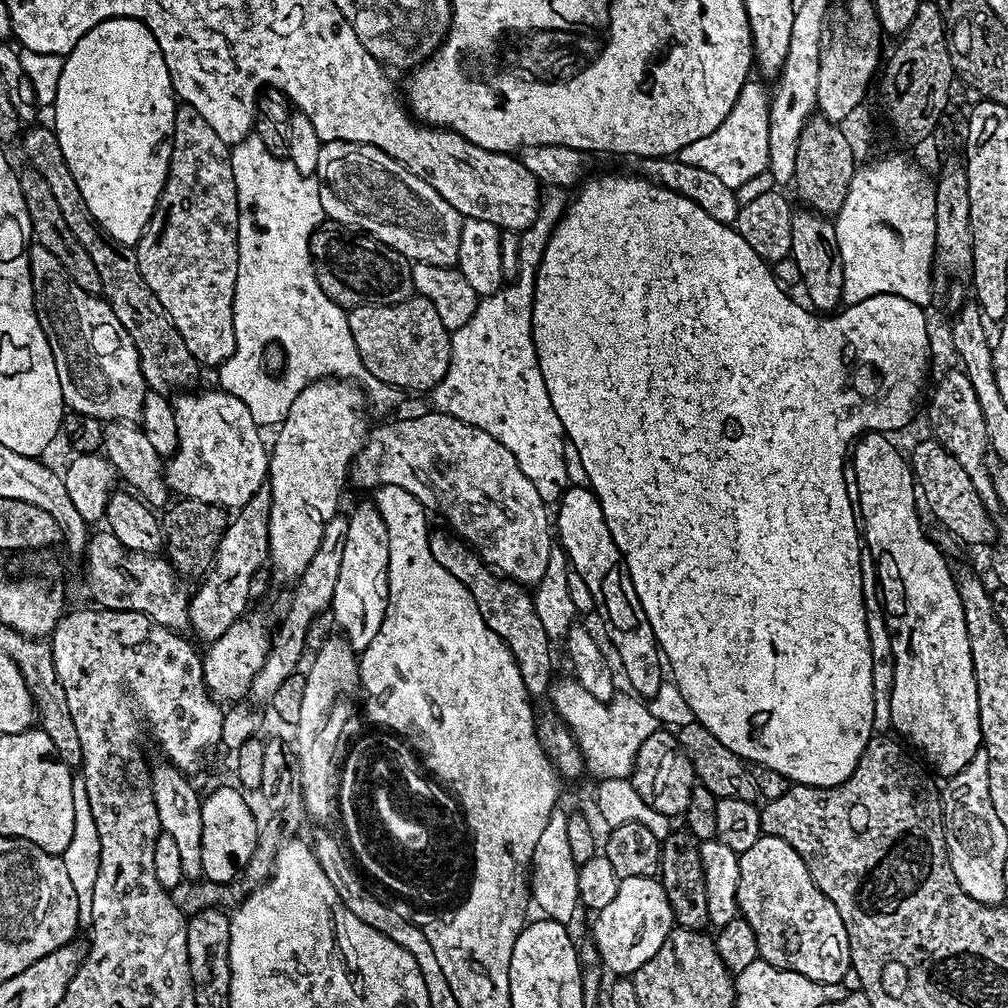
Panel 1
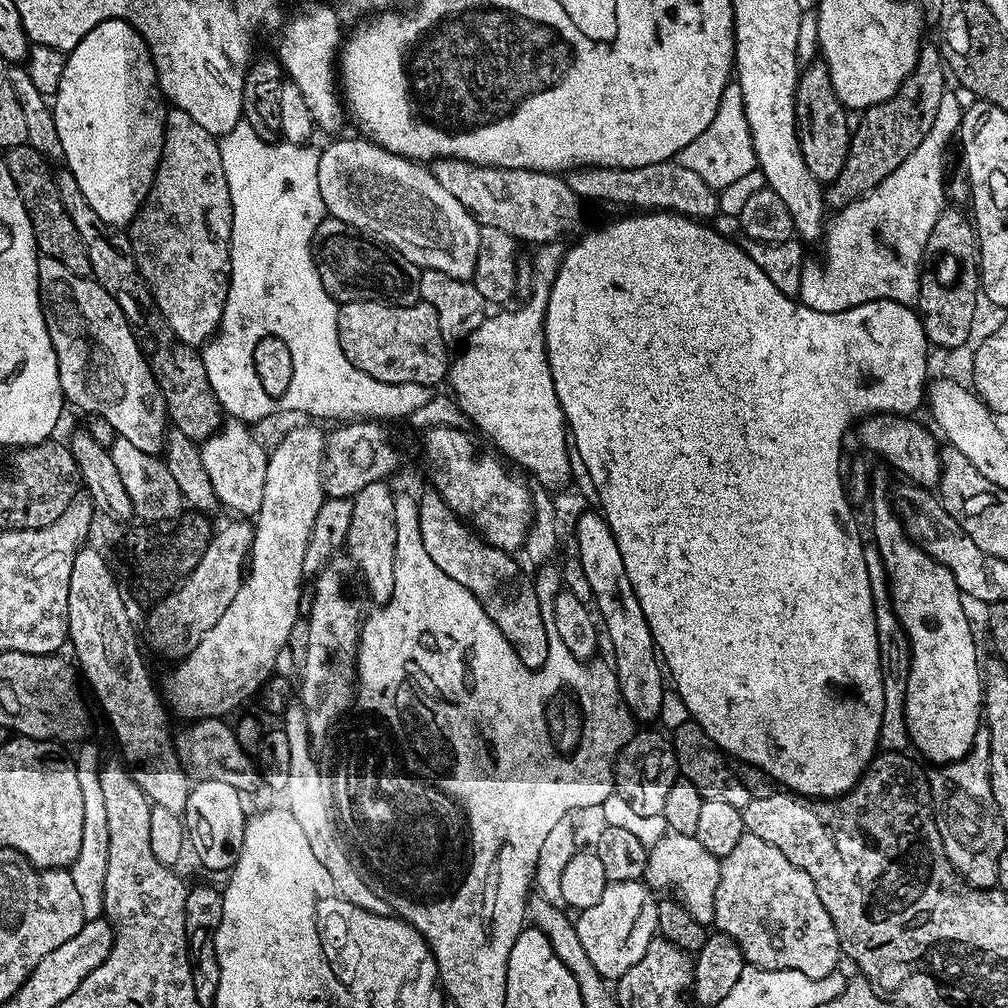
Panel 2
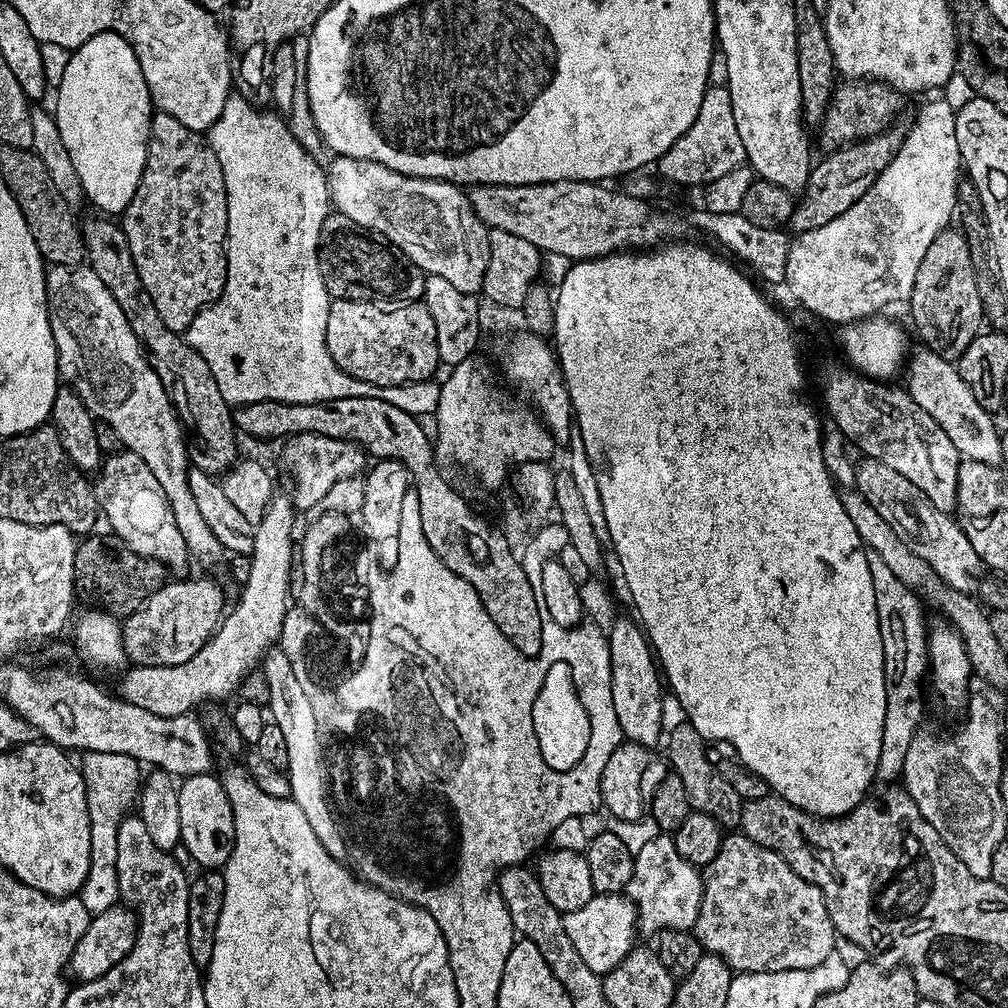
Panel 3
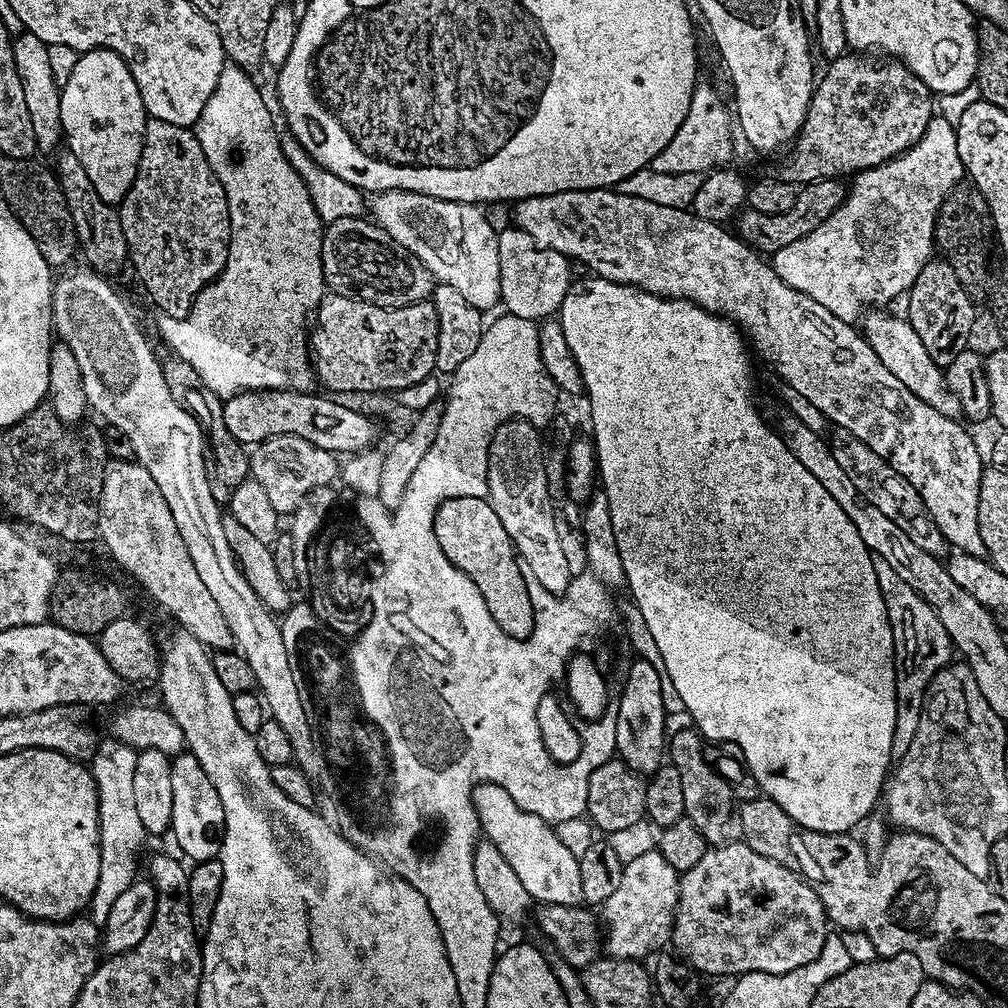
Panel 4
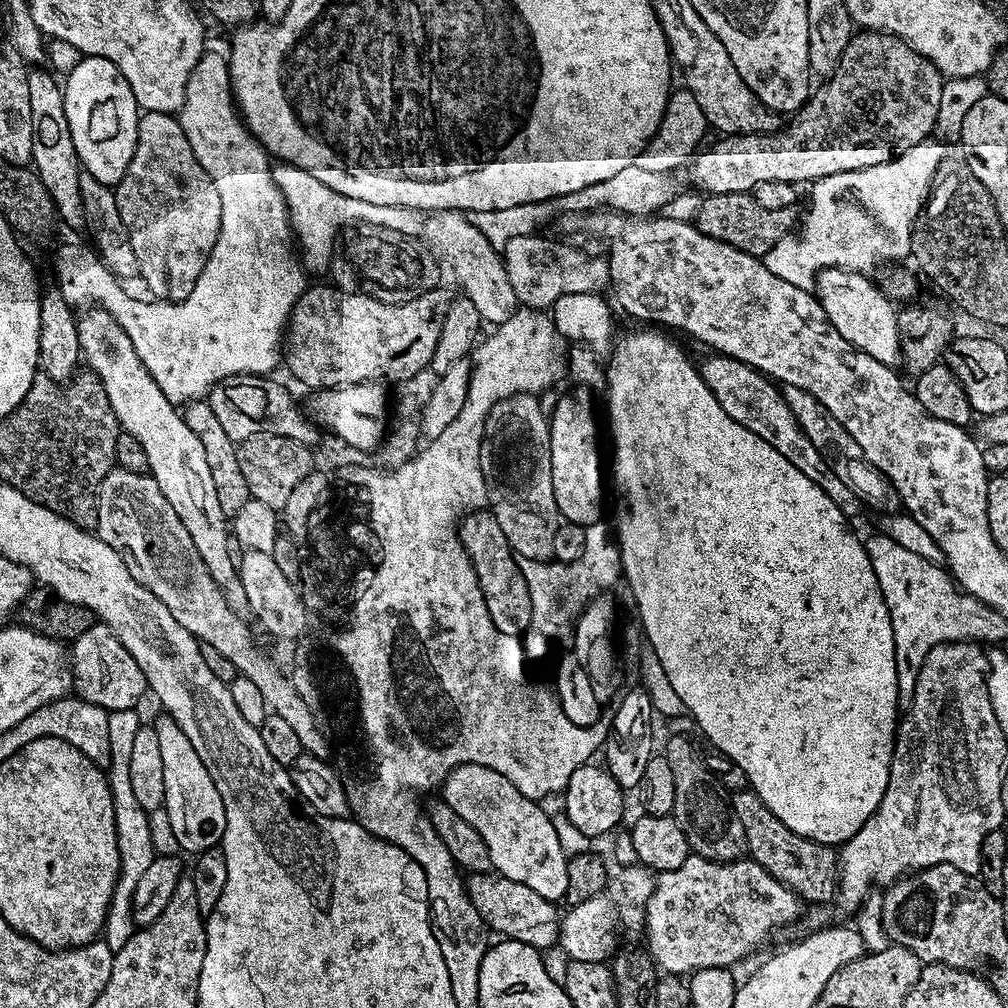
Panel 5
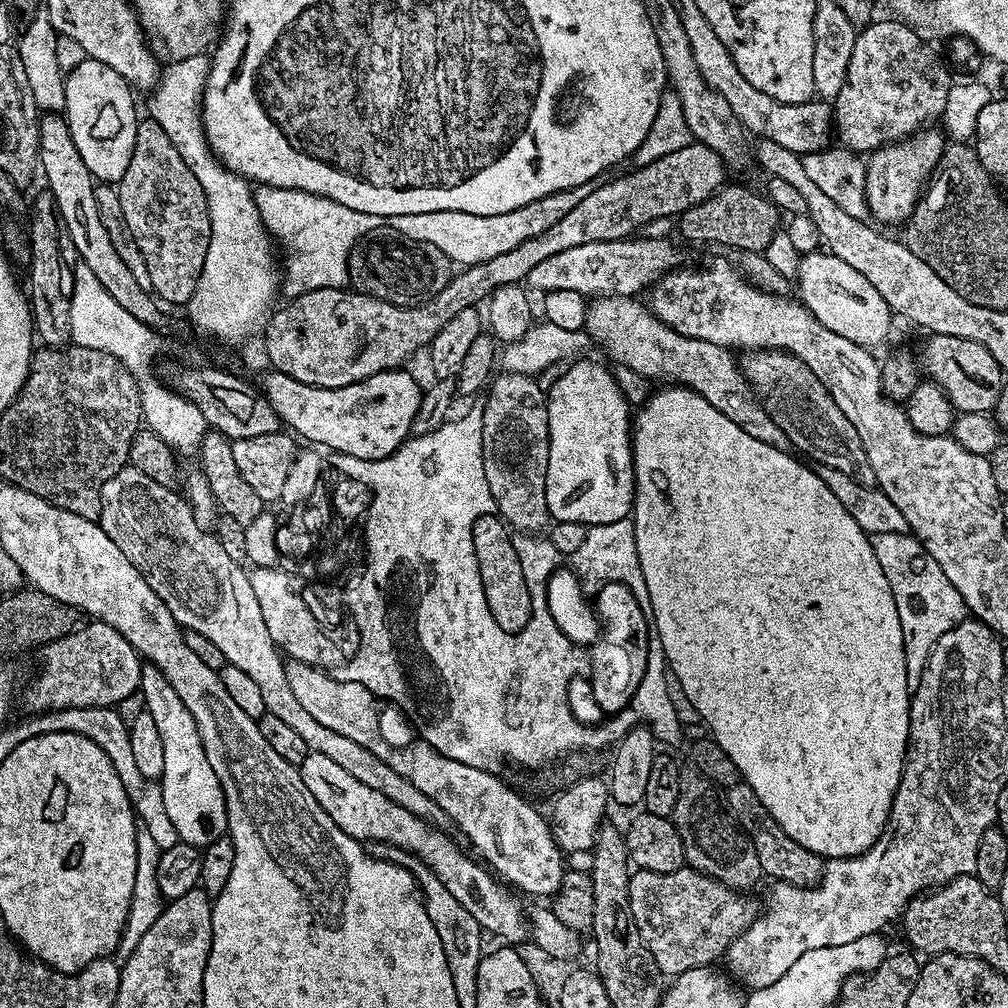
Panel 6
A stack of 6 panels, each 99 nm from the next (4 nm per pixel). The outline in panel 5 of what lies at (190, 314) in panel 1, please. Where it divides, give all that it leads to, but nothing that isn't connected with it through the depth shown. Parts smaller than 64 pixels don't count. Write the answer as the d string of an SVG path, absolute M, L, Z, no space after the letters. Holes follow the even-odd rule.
M144 112L138 122L136 149L130 158L130 166L120 183L114 188L118 211L122 223L130 236L130 243L138 258L139 279L153 292L160 302L183 302L194 290L194 282L202 274L222 226L222 202L218 199L218 189L202 170L179 119L166 112Z

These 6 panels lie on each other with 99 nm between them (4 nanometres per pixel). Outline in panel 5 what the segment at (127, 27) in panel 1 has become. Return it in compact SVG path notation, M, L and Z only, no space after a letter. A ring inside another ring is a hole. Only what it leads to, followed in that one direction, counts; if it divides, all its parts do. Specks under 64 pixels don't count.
M84 56L74 70L66 73L62 87L66 122L70 122L70 134L74 138L74 150L80 159L81 169L100 183L109 186L119 184L136 149L138 122L142 115L141 109L136 106L130 82L126 82L114 62L101 56Z

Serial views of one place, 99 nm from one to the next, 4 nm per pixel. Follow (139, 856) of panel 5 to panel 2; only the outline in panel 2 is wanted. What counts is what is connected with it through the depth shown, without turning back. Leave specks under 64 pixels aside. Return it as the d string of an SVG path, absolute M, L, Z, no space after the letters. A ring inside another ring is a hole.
M81 743L80 753L74 756L78 787L82 790L82 850L78 850L78 858L74 858L70 871L74 878L74 887L82 901L82 914L85 920L99 920L104 916L106 866L110 863L110 829L100 781L102 759L100 760L99 750L88 743Z

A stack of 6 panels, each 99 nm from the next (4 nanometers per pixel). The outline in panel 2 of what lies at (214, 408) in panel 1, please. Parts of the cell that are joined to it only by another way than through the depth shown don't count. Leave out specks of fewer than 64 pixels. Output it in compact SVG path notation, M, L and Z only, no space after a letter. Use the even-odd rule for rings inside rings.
M229 419L219 432L199 445L202 466L209 475L219 503L240 518L255 517L262 506L262 489L266 487L268 452L251 436L249 425Z

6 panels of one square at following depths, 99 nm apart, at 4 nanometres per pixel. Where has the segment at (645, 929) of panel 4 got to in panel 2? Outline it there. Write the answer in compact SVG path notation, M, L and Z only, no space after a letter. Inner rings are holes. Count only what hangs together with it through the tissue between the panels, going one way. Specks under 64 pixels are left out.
M668 831L657 844L648 849L643 883L660 894L676 890L675 897L684 908L690 910L691 916L698 923L708 926L715 921L714 900L721 878L720 861L721 859L710 854L695 836Z

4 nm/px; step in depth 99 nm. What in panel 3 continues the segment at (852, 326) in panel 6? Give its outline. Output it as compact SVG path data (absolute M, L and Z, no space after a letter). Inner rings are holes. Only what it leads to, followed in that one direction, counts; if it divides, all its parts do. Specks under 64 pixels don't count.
M917 348L917 352L915 349L911 353L906 364L908 395L914 398L914 402L918 402L918 406L922 406L922 410L926 410L926 414L930 414L930 418L934 418L934 422L938 422L938 426L942 426L942 430L946 430L946 438L954 442L963 459L999 465L1002 460L1000 432L992 421L995 420L993 413L978 406L978 398L974 398L970 386L962 382L962 374L953 361L944 360L929 348Z

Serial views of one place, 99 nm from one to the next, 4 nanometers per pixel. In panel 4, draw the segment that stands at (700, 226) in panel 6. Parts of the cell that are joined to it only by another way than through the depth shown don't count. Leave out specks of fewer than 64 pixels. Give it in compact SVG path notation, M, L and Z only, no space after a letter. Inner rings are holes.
M833 178L815 180L812 184L803 185L797 191L794 206L790 206L786 214L762 214L758 210L745 207L735 221L735 224L737 223L734 225L735 231L741 240L746 241L750 247L761 254L771 254L782 250L782 246L790 246L790 242L798 242L798 238L806 238L806 234L818 230L818 226L826 222L826 218L830 218L830 214L844 201L846 195L846 188L840 184L843 183Z

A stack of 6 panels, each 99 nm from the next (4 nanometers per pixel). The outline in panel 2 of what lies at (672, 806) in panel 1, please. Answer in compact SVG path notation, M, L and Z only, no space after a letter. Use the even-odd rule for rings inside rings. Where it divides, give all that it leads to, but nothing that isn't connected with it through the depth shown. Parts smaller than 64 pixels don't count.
M637 731L616 757L616 792L626 798L626 802L639 816L661 815L666 806L666 798L677 779L676 751L667 735Z

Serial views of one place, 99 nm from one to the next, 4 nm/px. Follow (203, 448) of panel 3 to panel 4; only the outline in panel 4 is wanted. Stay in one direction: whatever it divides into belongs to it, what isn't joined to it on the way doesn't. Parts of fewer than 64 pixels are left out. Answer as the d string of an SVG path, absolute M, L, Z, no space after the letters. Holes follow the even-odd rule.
M169 355L167 359L163 361L166 386L170 386L173 398L198 421L200 431L204 434L206 441L204 465L210 482L210 494L214 494L217 504L227 505L232 499L234 490L238 490L238 486L242 486L242 482L249 479L249 453L246 451L245 445L239 444L234 438L234 434L230 434L230 430L226 430L221 397L215 396L198 378L194 366L190 366L190 362L180 360L174 355Z

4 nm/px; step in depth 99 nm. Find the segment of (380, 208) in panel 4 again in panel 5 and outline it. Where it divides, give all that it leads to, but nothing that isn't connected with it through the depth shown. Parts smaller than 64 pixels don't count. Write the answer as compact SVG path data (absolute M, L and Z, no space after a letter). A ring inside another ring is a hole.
M433 212L425 219L422 233L428 241L427 247L445 265L452 267L456 280L464 284L463 295L474 302L481 321L485 325L499 326L509 323L509 320L518 309L518 301L514 294L514 286L510 286L510 274L506 274L501 253L488 241L488 236L482 234L477 223L472 224L463 212Z

